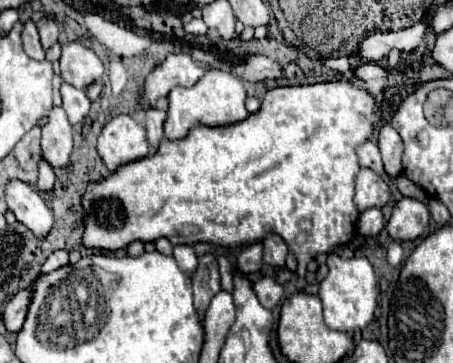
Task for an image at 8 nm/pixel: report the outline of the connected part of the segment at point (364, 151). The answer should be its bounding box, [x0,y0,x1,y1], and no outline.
[355,141,385,175]

